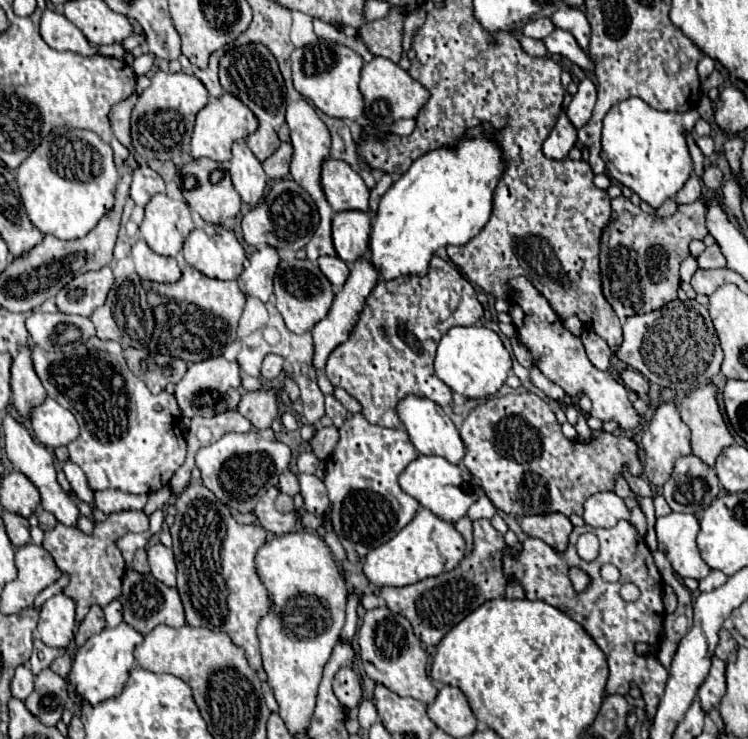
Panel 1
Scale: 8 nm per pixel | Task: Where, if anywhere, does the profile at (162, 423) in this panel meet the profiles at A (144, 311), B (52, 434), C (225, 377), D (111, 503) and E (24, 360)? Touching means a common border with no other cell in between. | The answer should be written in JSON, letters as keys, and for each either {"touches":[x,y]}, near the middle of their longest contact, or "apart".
{"A":{"touches":[109,340]},"B":{"touches":[71,413]},"C":{"touches":[178,405]},"D":{"touches":[121,491]},"E":{"touches":[37,375]}}

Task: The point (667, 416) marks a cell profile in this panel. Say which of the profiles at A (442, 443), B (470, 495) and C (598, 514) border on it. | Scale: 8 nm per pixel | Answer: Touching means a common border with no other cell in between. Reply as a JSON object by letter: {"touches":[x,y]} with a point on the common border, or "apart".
{"A":"apart","B":"apart","C":"apart"}

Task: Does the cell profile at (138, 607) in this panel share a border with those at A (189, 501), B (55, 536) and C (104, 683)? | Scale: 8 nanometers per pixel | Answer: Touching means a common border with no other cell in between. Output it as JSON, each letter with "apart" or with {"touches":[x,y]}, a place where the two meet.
{"A":{"touches":[182,605]},"B":{"touches":[121,585]},"C":{"touches":[133,628]}}

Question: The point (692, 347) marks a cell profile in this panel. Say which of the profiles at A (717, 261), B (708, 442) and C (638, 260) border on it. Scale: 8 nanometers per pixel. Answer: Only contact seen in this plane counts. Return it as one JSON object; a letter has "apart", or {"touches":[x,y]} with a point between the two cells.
{"A":"apart","B":{"touches":[697,387]},"C":{"touches":[650,311]}}

